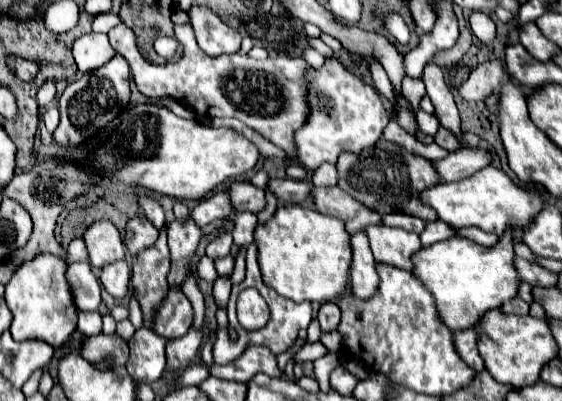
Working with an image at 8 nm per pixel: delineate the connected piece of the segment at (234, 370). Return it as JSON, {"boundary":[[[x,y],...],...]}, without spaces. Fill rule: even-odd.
{"boundary":[[[251,346],[235,362],[227,366],[213,364],[209,370],[217,378],[235,380],[235,382],[247,382],[251,380],[251,376],[257,376],[257,374],[267,374],[271,378],[285,376],[283,370],[277,366],[277,356],[269,348],[263,348],[263,346]]]}

